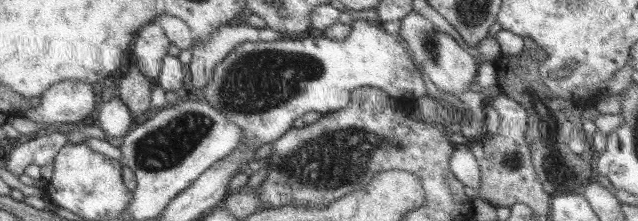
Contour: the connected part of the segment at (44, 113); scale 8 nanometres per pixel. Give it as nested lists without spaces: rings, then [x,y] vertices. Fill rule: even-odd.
[[[65,80],[45,90],[41,103],[29,110],[25,117],[37,123],[77,124],[95,109],[95,93],[91,85]]]

